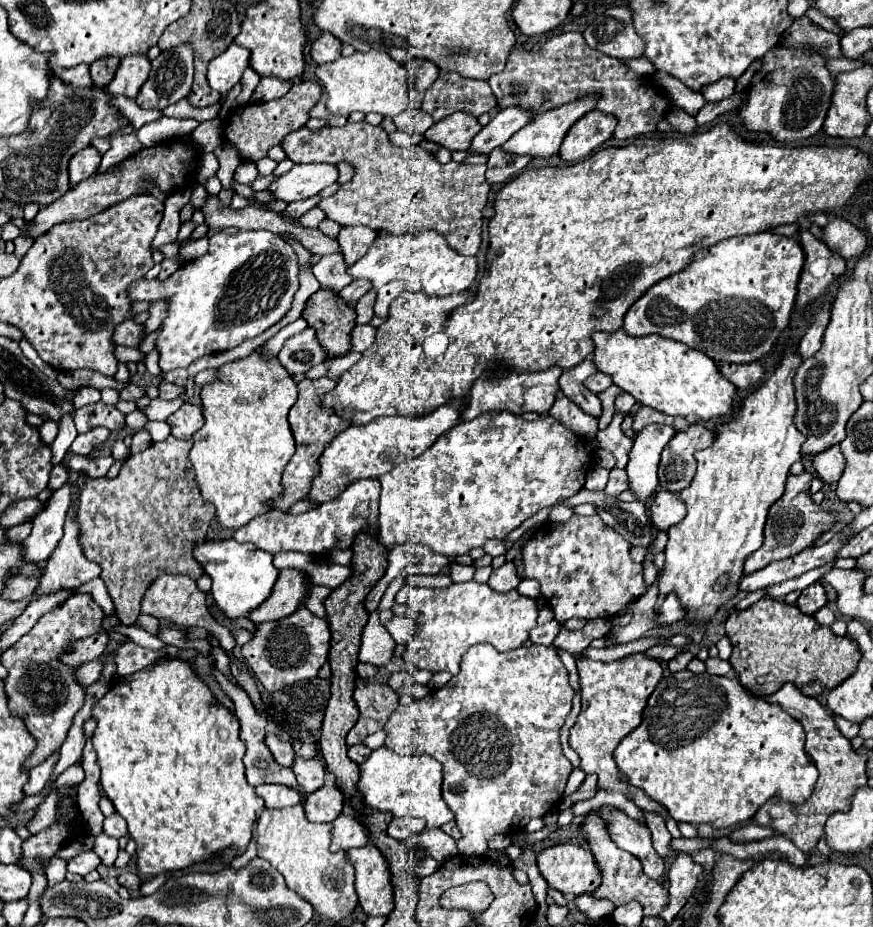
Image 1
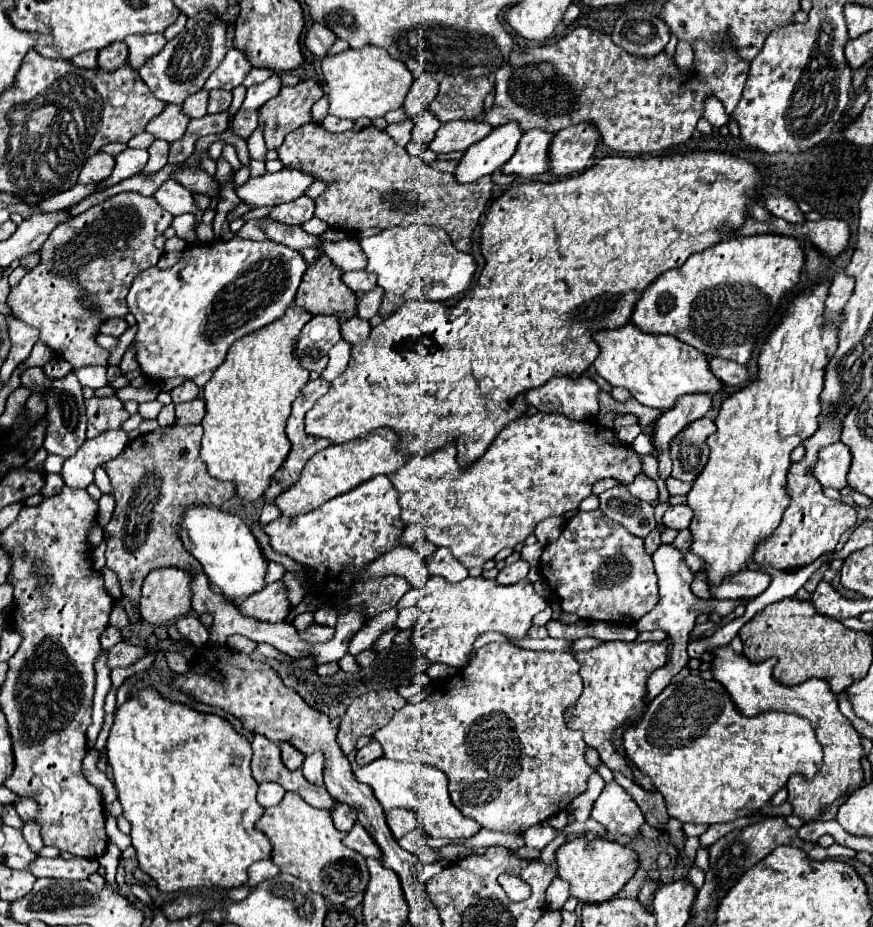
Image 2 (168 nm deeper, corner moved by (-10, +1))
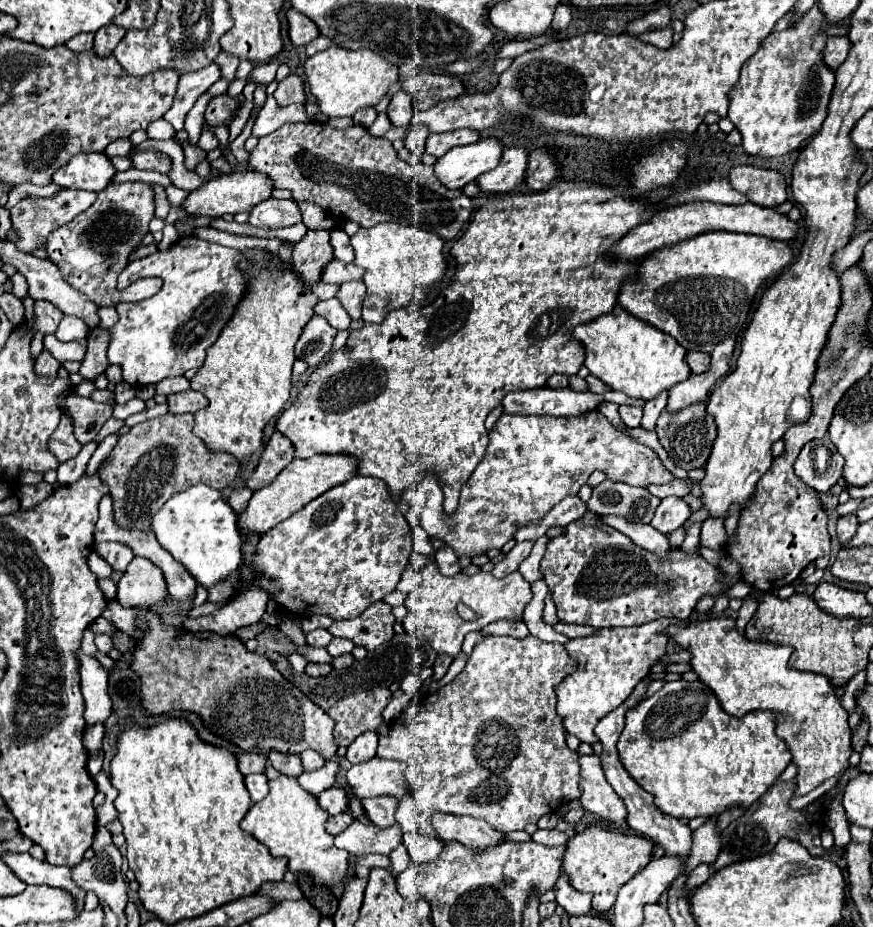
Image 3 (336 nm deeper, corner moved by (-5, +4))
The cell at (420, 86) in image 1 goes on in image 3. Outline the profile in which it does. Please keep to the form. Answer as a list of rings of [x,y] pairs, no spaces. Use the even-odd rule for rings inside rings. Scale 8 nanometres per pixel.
[[[401,89],[391,97],[391,103],[387,107],[387,117],[389,121],[399,127],[399,125],[409,125],[413,121],[413,103],[411,97]]]

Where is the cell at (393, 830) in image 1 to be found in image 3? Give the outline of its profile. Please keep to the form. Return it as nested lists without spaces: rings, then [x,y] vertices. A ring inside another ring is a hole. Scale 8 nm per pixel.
[[[365,797],[361,799],[361,805],[365,809],[365,817],[377,825],[377,827],[391,827],[395,825],[395,809],[397,799],[395,797]]]

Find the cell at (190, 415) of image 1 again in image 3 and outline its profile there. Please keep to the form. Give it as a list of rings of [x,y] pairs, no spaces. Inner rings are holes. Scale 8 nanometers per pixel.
[[[187,389],[167,396],[167,404],[171,413],[197,413],[207,405],[207,399],[201,393]]]

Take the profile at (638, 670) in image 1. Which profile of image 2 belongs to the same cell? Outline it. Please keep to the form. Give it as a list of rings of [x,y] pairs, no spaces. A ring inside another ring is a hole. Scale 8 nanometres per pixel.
[[[606,642],[594,650],[588,652],[578,652],[576,660],[580,662],[580,676],[584,680],[584,692],[578,698],[576,706],[566,712],[568,726],[572,730],[582,730],[584,732],[584,742],[590,748],[596,748],[602,762],[614,770],[622,772],[626,778],[634,780],[632,768],[622,752],[614,748],[614,732],[626,726],[636,724],[644,708],[648,706],[646,698],[646,682],[652,676],[654,670],[662,668],[668,658],[668,644],[666,642],[642,642],[642,644],[632,644],[632,642]]]

